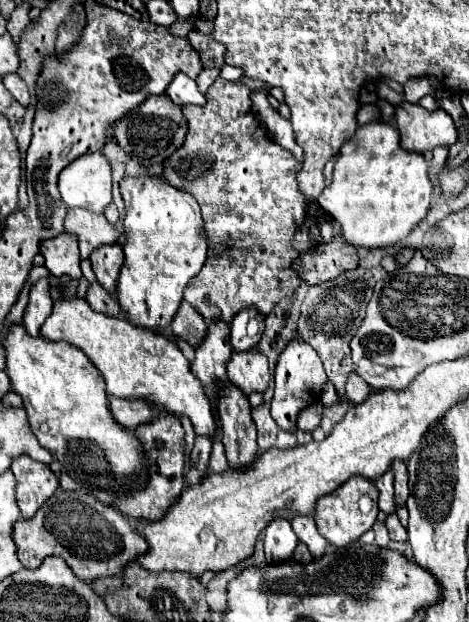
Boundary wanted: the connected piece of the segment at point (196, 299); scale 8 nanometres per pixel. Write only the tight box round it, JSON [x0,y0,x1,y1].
[163,79,305,323]

